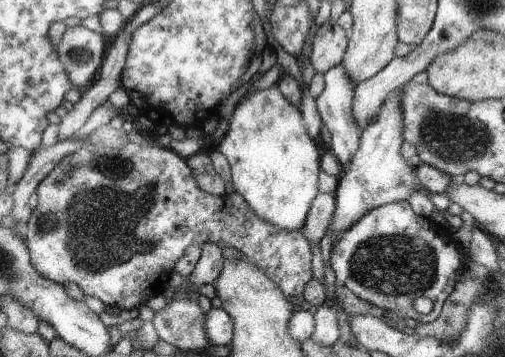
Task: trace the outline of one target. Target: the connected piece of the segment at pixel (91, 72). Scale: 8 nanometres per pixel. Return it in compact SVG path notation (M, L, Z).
M82 26L66 28L58 44L58 55L63 60L72 85L81 91L90 89L98 79L108 50L107 38Z

